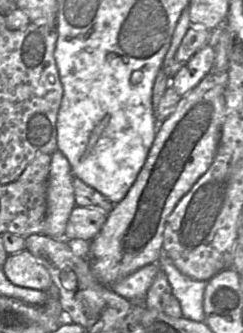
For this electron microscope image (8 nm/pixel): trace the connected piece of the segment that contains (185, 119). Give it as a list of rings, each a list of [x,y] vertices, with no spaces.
[[[215,73],[207,74],[201,82],[193,88],[188,94],[181,97],[175,111],[164,121],[158,122],[158,127],[155,135],[155,139],[153,144],[149,150],[147,159],[140,170],[135,182],[129,189],[128,193],[124,197],[122,201],[115,204],[113,209],[108,213],[106,222],[101,228],[100,232],[97,236],[91,240],[90,251],[88,256],[88,261],[91,267],[93,274],[96,278],[103,283],[104,285],[111,286],[115,282],[120,279],[126,277],[132,272],[140,269],[141,267],[158,262],[159,257],[163,253],[163,233],[165,229],[165,224],[168,216],[176,207],[177,203],[183,198],[183,196],[193,187],[193,185],[198,181],[198,179],[210,168],[214,156],[216,154],[218,144],[221,138],[221,129],[225,116],[225,90],[227,84],[227,76],[226,75],[216,75]]]

